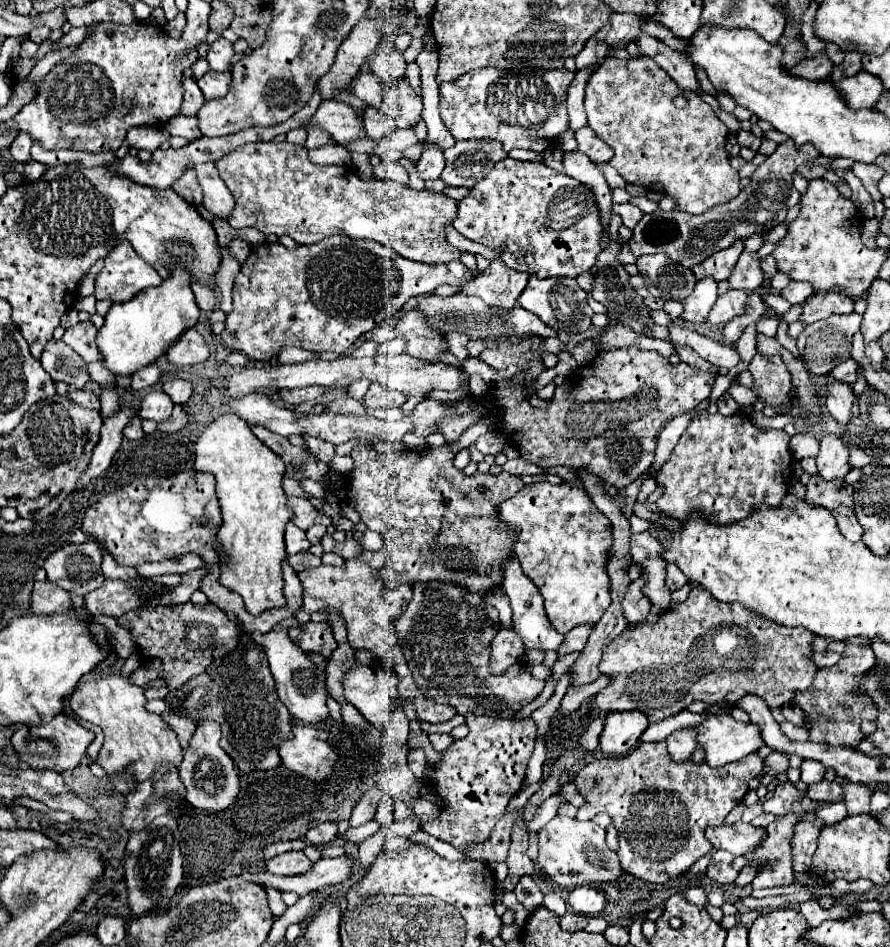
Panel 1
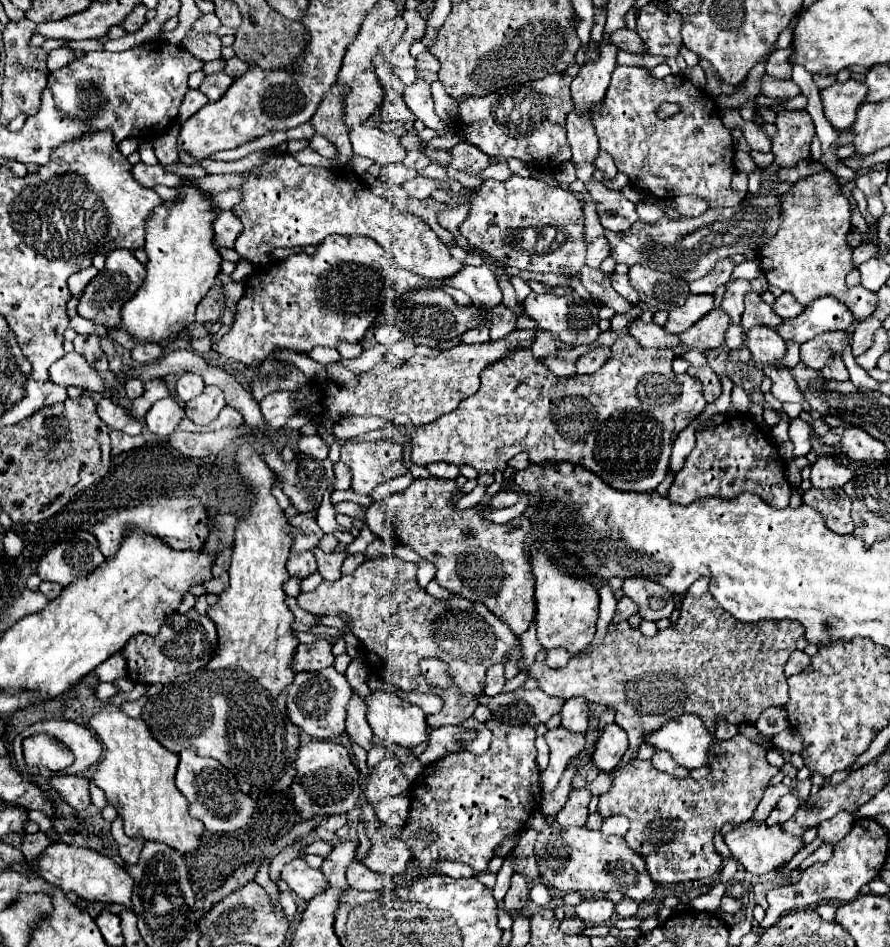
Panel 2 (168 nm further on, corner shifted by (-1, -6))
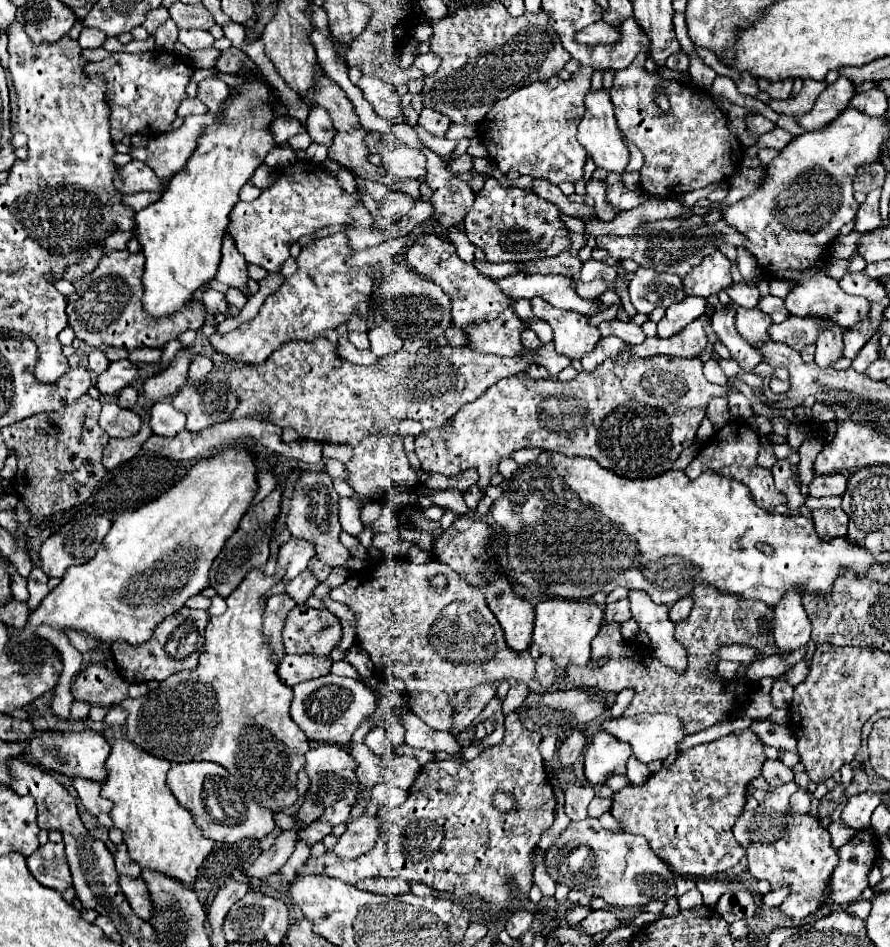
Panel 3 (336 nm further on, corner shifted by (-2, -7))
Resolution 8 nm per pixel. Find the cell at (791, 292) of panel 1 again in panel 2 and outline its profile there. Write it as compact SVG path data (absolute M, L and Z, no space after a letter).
M782 294L782 296L778 296L776 302L772 304L772 310L774 310L780 318L788 320L788 318L798 316L804 308L798 306L798 302L794 302L794 298L790 298L790 294Z

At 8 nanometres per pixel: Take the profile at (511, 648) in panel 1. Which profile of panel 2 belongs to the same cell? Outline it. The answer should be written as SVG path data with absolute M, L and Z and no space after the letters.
M492 666L486 674L486 696L496 696L502 692L504 686L504 666Z

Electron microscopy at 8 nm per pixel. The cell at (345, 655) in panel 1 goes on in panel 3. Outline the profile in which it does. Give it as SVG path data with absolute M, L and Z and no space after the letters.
M349 743L349 753L357 761L357 779L363 787L373 787L383 781L383 759L373 755L363 743Z

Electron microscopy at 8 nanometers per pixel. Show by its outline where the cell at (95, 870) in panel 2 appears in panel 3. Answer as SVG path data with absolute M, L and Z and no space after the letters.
M121 875L119 877L119 887L121 887L123 895L127 897L133 913L147 921L151 917L151 901L149 901L145 881L141 877L125 877L125 875Z

